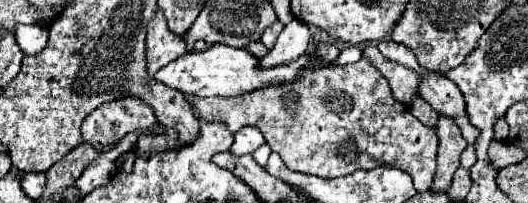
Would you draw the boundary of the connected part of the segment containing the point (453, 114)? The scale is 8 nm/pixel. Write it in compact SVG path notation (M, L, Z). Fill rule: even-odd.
M424 75L424 87L420 87L420 97L432 105L438 115L450 117L462 131L466 143L474 143L480 129L474 127L466 113L466 101L462 91L450 79L442 75Z

